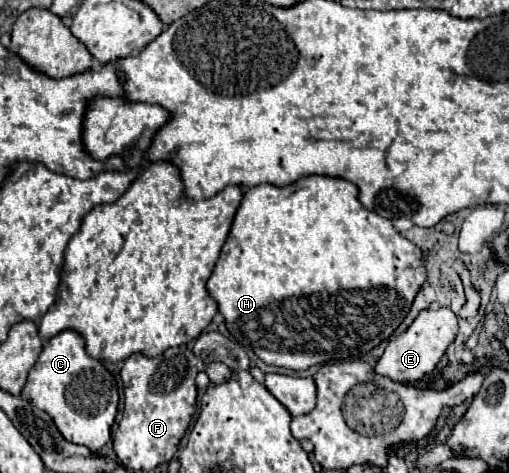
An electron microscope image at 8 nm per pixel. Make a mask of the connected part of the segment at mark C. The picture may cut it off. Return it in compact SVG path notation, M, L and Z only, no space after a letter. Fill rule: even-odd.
M64 330L46 342L38 362L28 372L28 380L20 396L32 406L44 410L54 420L60 434L72 444L98 452L110 440L110 428L120 400L116 378L100 360L86 352L84 338L74 330Z

